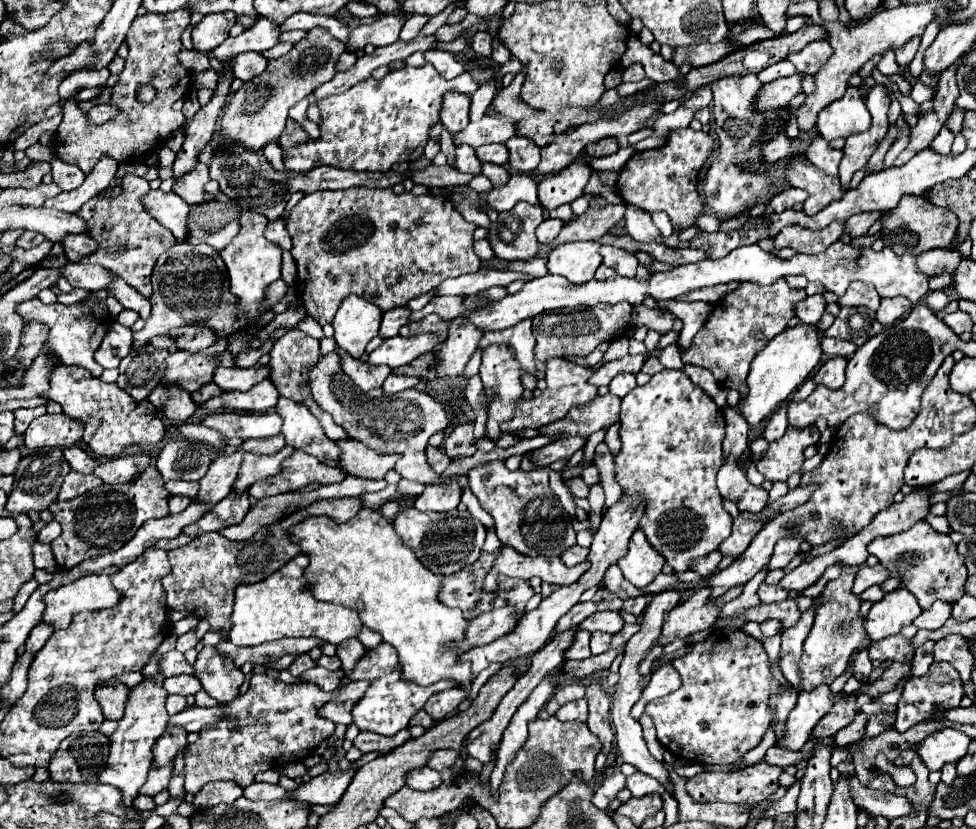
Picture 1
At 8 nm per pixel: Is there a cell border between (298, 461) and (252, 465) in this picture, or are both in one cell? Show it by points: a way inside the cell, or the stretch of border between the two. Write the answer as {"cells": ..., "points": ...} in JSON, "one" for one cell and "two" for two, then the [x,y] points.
{"cells":"two","points":[[249,493],[250,487],[259,480],[266,480],[280,473],[282,463],[294,452],[294,449]]}

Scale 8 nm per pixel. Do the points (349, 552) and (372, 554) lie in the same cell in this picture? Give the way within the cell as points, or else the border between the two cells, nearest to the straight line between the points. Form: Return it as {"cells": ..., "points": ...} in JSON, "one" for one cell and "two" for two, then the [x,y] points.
{"cells":"one","points":[[360,555]]}

